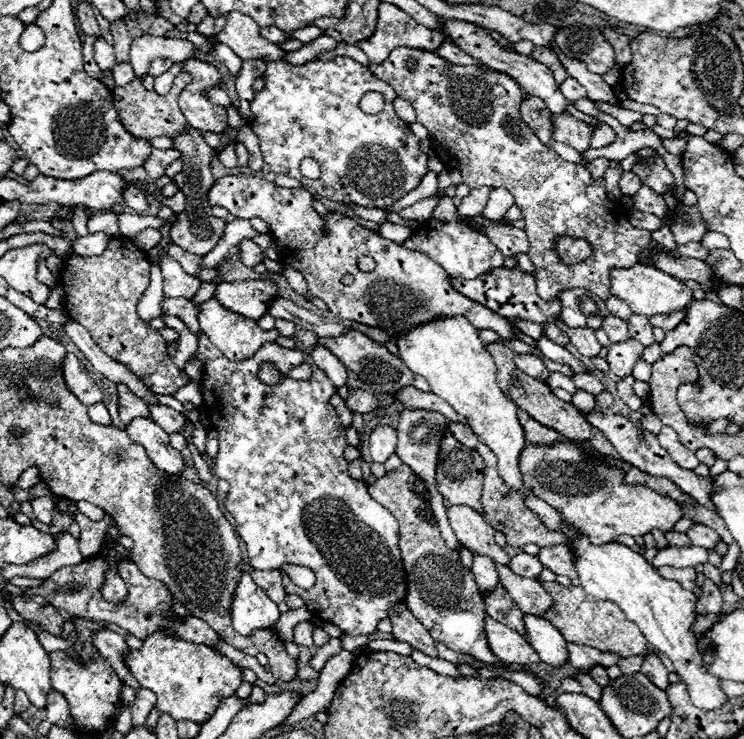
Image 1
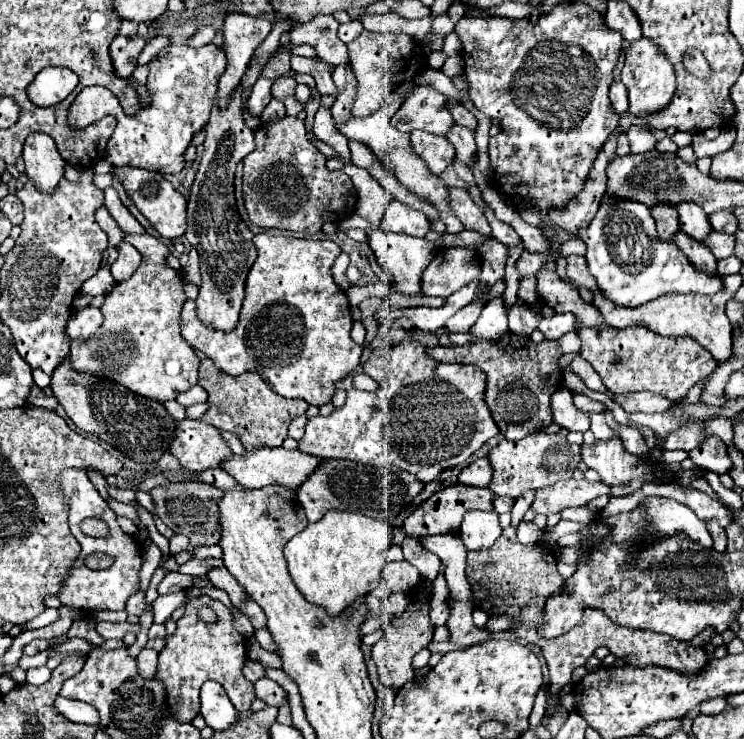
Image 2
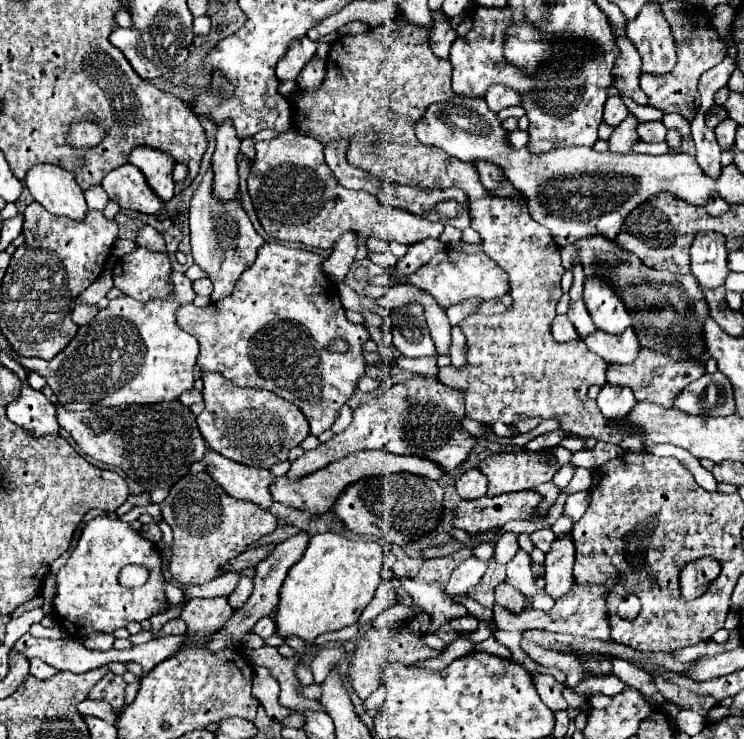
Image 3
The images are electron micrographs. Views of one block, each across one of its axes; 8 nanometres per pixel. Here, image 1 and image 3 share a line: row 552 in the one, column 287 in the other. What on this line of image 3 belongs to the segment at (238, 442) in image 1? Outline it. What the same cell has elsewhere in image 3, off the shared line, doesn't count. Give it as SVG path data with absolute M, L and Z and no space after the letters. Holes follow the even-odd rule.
M266 242L258 250L256 262L242 272L230 296L212 302L206 308L184 304L176 310L178 328L192 334L200 344L196 364L204 374L218 372L240 388L264 388L292 402L304 412L312 436L320 436L324 430L330 430L340 408L354 394L356 382L364 376L366 368L362 344L370 340L370 334L364 326L346 320L344 308L336 296L336 284L320 272L322 262L324 258L320 254L300 248L286 248L278 242ZM338 338L348 342L350 348L346 354L332 354L328 350Z

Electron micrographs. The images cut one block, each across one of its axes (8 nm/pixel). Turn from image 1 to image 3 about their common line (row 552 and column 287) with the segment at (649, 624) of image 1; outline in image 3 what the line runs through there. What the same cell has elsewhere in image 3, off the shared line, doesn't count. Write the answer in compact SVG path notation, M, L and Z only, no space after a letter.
M314 534L300 562L296 562L280 590L276 634L298 636L312 644L320 634L342 630L358 622L362 610L380 586L382 548L378 542L348 540L340 534Z

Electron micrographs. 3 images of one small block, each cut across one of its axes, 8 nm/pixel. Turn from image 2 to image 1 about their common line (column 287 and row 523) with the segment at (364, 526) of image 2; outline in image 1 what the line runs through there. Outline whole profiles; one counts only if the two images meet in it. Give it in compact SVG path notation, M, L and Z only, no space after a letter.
M464 316L434 318L428 324L414 326L406 334L400 334L396 344L398 344L398 358L408 366L408 370L426 378L430 390L436 396L448 400L456 412L464 414L468 418L472 432L476 432L478 440L496 452L500 476L504 478L504 482L522 492L528 508L532 508L538 516L542 516L544 526L552 530L562 528L560 512L556 512L544 500L532 496L530 490L522 486L518 472L518 454L522 452L526 440L522 436L524 430L520 428L516 416L518 408L500 390L496 380L496 364L492 356L486 352L482 340L478 338L478 330Z

